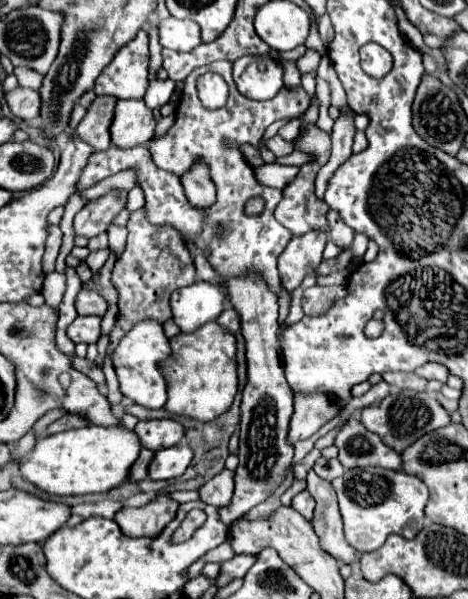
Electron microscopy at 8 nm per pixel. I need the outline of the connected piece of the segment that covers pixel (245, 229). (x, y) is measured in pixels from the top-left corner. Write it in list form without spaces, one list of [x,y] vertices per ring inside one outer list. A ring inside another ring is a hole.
[[[218,61],[218,63],[210,63],[206,67],[194,69],[184,83],[184,91],[182,91],[180,103],[176,107],[176,121],[166,131],[166,135],[154,137],[146,145],[148,149],[146,147],[116,149],[114,145],[110,145],[110,149],[106,149],[106,151],[92,153],[88,157],[86,167],[80,173],[80,179],[76,183],[76,193],[86,191],[88,187],[96,185],[104,177],[116,175],[126,169],[136,169],[136,185],[144,191],[144,197],[146,197],[146,203],[144,203],[146,219],[156,227],[164,227],[164,225],[174,227],[182,235],[184,241],[192,241],[198,249],[204,251],[204,255],[208,257],[208,263],[218,273],[218,279],[220,279],[218,285],[224,289],[226,301],[230,297],[228,297],[228,289],[226,289],[224,281],[232,279],[232,277],[246,277],[252,273],[262,275],[268,289],[280,297],[282,283],[278,277],[276,259],[284,251],[288,241],[292,239],[292,233],[274,219],[274,207],[282,199],[282,191],[262,185],[256,179],[254,169],[248,165],[244,155],[238,151],[238,147],[226,149],[222,141],[228,139],[228,141],[238,141],[238,145],[250,143],[250,145],[258,147],[268,125],[272,125],[274,121],[280,121],[280,119],[302,117],[306,113],[308,105],[310,105],[310,95],[302,87],[294,87],[294,89],[282,87],[280,93],[270,101],[250,101],[250,99],[242,97],[236,91],[236,85],[232,81],[232,63],[228,63],[228,61]],[[208,71],[222,75],[230,87],[228,103],[216,111],[204,109],[196,95],[196,79]],[[196,157],[202,157],[210,165],[210,177],[214,179],[214,185],[216,185],[216,203],[206,209],[198,209],[198,207],[190,205],[190,201],[186,199],[186,195],[182,191],[182,183],[178,177],[192,165],[192,161]],[[254,197],[264,199],[264,211],[260,215],[248,215],[244,211],[246,201],[250,201]]]

